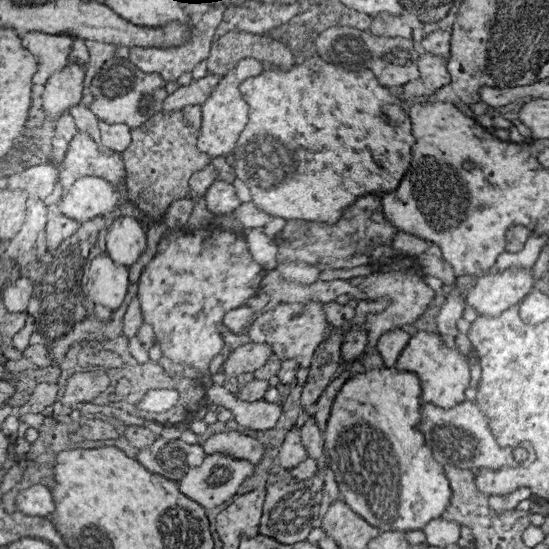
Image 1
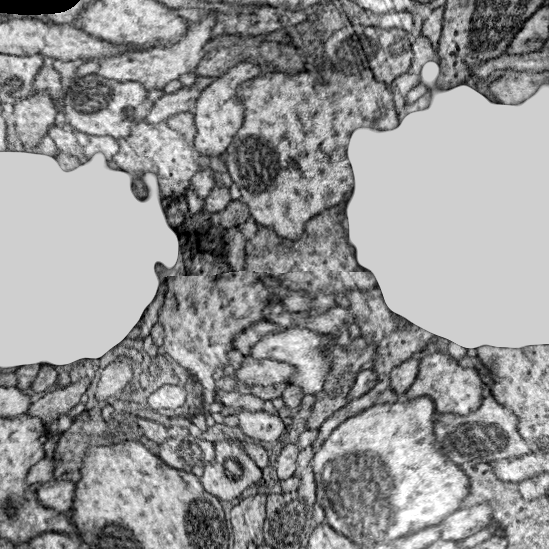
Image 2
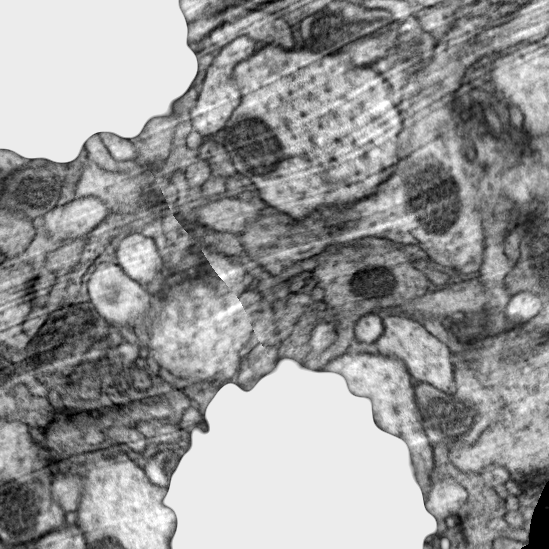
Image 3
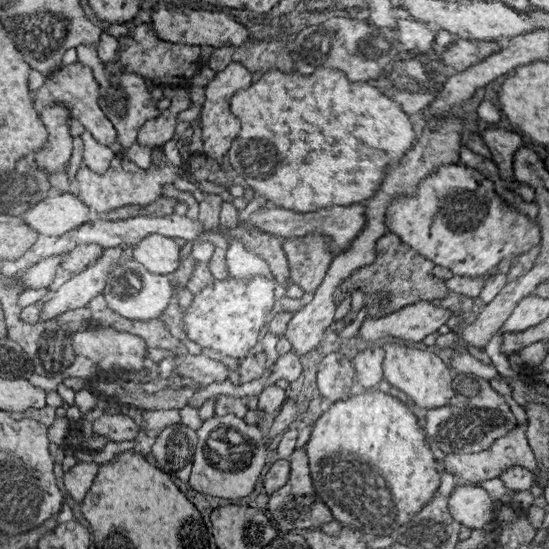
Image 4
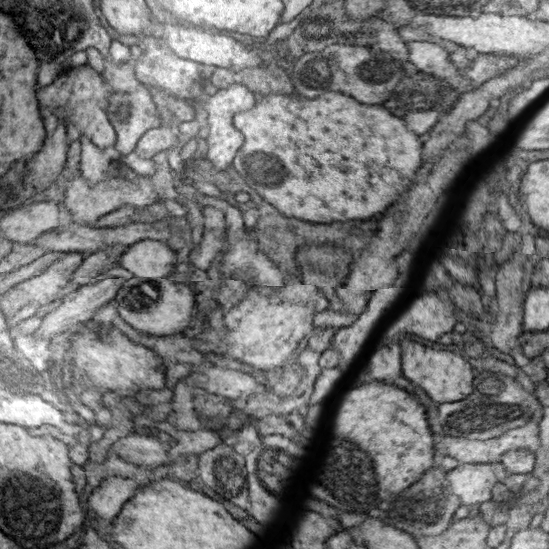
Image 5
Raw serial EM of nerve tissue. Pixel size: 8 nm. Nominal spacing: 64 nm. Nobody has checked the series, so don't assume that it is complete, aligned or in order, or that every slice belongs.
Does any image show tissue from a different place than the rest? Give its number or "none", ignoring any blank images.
none

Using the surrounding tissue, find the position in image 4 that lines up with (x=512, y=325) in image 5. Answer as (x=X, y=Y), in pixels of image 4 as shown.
(x=494, y=326)

